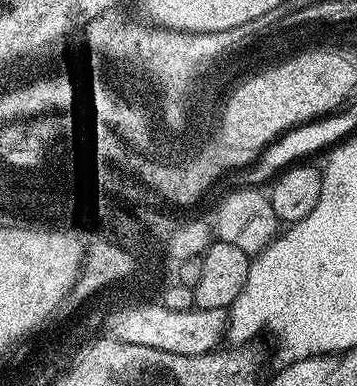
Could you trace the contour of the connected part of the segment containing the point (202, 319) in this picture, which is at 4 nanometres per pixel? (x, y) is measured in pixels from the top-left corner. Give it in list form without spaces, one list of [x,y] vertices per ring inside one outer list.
[[[147,304],[141,312],[132,306],[120,308],[114,319],[116,340],[132,342],[140,346],[152,346],[152,350],[168,350],[168,354],[204,354],[215,351],[228,332],[228,312],[225,308],[204,310],[190,308],[184,310],[166,309],[161,304]]]

